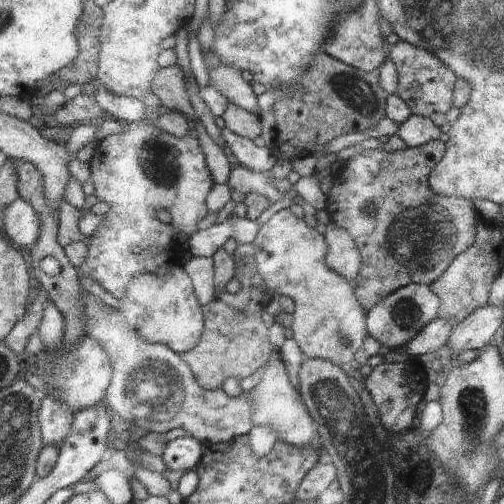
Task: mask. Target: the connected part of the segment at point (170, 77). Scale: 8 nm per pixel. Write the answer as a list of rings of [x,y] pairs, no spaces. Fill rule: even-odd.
[[[179,65],[160,67],[156,72],[153,93],[161,98],[161,105],[170,111],[197,116],[186,88],[187,80]]]

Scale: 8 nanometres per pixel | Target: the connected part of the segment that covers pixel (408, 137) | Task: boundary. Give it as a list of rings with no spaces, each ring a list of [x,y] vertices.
[[[411,114],[399,125],[397,135],[408,147],[420,148],[423,144],[440,140],[440,136],[444,136],[444,128],[440,128],[440,125],[429,118]]]

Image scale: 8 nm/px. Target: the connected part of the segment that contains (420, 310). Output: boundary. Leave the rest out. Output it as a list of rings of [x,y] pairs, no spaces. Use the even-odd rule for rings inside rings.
[[[410,283],[398,291],[391,292],[374,307],[367,309],[367,331],[383,346],[384,350],[403,351],[406,345],[424,327],[430,325],[438,316],[440,301],[429,285]]]

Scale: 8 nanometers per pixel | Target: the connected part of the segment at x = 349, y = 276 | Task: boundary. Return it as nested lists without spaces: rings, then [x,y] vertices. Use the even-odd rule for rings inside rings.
[[[331,222],[322,230],[329,245],[329,252],[326,256],[327,265],[332,272],[344,277],[344,280],[353,282],[363,266],[363,255],[356,241],[352,240],[352,236],[346,230],[338,228]]]

